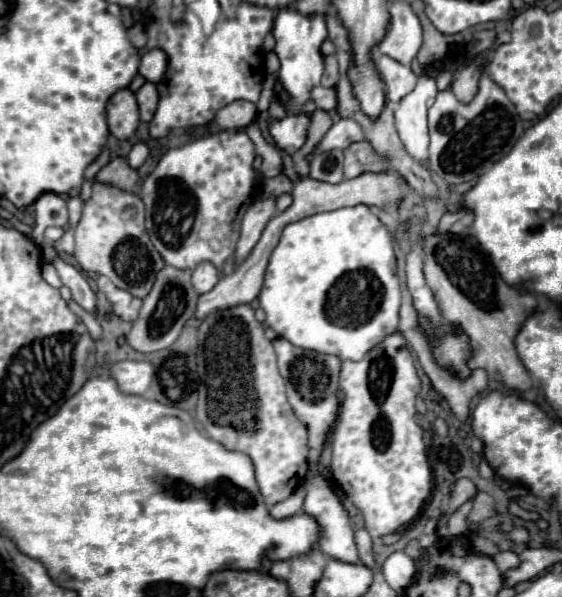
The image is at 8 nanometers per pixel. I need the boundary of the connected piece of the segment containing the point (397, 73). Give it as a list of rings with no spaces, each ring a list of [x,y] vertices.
[[[380,55],[376,59],[376,67],[382,73],[382,79],[386,81],[386,91],[388,91],[388,99],[398,103],[402,97],[406,97],[414,85],[416,85],[416,75],[408,65],[402,65],[398,61],[394,61],[392,57]]]

